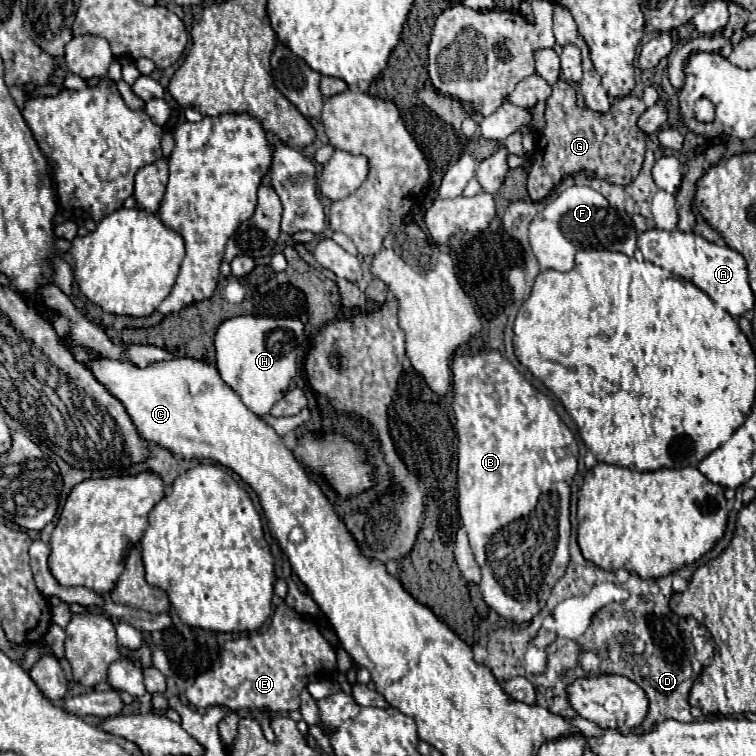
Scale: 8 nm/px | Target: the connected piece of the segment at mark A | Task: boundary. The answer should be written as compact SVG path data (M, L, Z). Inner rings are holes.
M651 229L639 235L637 247L643 253L645 261L669 269L673 275L693 281L701 291L705 291L717 305L721 305L733 317L741 317L753 309L755 295L747 281L747 263L731 247L719 247L701 235L681 233L681 231L661 231Z

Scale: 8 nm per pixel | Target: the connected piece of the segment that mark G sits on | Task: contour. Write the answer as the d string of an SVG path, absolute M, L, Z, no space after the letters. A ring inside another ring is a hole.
M558 79L546 101L545 129L537 140L535 163L527 181L527 191L533 201L543 201L561 181L563 173L573 175L577 171L589 171L613 185L629 185L641 171L645 157L645 133L637 127L637 119L651 101L655 101L653 95L649 99L627 95L617 99L609 113L589 113L587 107L577 107L576 91L573 89L566 81ZM609 149L615 149L615 153L609 153Z

